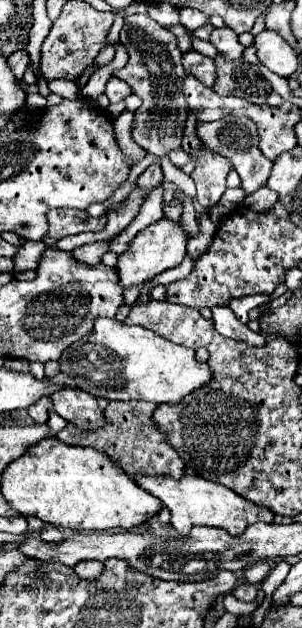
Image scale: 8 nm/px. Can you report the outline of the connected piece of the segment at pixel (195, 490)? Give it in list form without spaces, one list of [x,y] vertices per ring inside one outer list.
[[[140,475],[140,477],[136,477],[136,481],[138,481],[140,487],[144,487],[154,497],[158,497],[170,509],[170,513],[172,513],[170,523],[182,537],[186,537],[190,533],[190,529],[196,527],[196,525],[220,527],[220,529],[226,529],[230,535],[242,535],[244,529],[252,523],[258,523],[258,521],[272,523],[274,521],[272,511],[240,497],[238,493],[234,493],[232,489],[226,489],[224,485],[216,485],[216,483],[206,481],[202,477],[186,475],[180,481],[174,481],[170,477]]]

